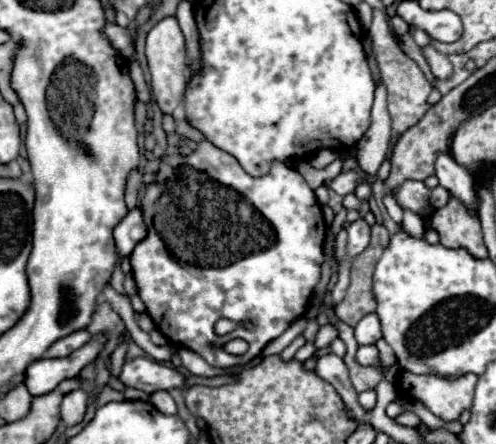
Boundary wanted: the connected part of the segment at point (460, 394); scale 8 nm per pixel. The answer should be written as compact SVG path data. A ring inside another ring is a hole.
M402 370L400 392L408 394L412 400L420 400L438 418L452 422L458 420L462 410L468 410L472 406L476 380L476 374L464 374L456 380L448 380L432 374L416 376Z

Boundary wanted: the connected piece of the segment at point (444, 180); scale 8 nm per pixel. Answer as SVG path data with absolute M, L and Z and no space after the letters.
M440 152L434 166L440 186L444 186L452 196L460 198L468 208L476 208L476 190L472 176L460 164L456 164L448 152Z

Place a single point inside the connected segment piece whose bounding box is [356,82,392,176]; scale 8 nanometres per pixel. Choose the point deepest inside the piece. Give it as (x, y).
(372, 149)

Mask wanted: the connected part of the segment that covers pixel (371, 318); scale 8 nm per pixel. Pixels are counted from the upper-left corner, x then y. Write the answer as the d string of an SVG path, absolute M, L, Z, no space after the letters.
M366 314L366 316L356 324L354 336L356 336L356 342L358 342L360 346L376 344L376 340L382 338L378 316L376 316L376 314Z

